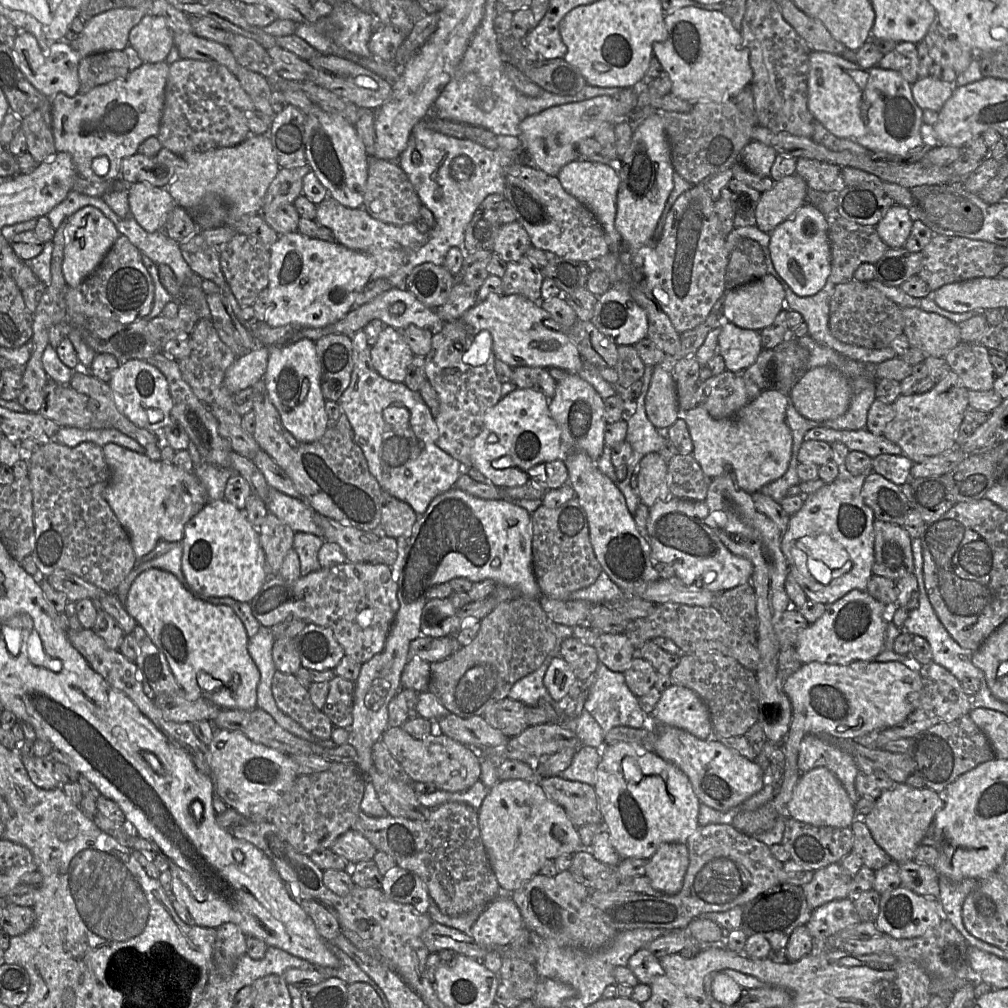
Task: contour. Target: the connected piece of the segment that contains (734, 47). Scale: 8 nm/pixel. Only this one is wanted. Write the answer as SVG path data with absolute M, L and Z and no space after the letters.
M687 6L665 14L664 23L667 39L655 42L653 53L669 74L673 95L690 103L724 102L750 85L753 71L749 50L741 32L735 29L731 18L723 11Z

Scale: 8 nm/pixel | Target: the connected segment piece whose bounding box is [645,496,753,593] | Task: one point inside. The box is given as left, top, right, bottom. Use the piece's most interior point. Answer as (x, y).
(676, 530)

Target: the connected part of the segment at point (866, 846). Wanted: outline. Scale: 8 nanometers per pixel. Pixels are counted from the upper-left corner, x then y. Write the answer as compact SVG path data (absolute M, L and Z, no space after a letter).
M856 817L850 826L854 834L853 850L865 866L876 871L892 861L892 858L876 843L861 817Z

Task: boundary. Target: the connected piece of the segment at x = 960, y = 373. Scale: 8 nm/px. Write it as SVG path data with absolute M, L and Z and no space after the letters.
M962 342L951 349L944 360L968 391L987 391L993 390L997 377L990 356L983 345Z

